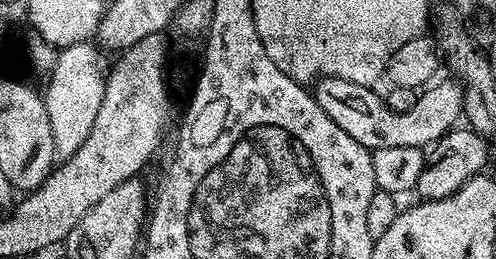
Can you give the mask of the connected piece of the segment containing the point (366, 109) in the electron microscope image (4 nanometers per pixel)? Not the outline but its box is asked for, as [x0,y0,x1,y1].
[314,77,463,151]

